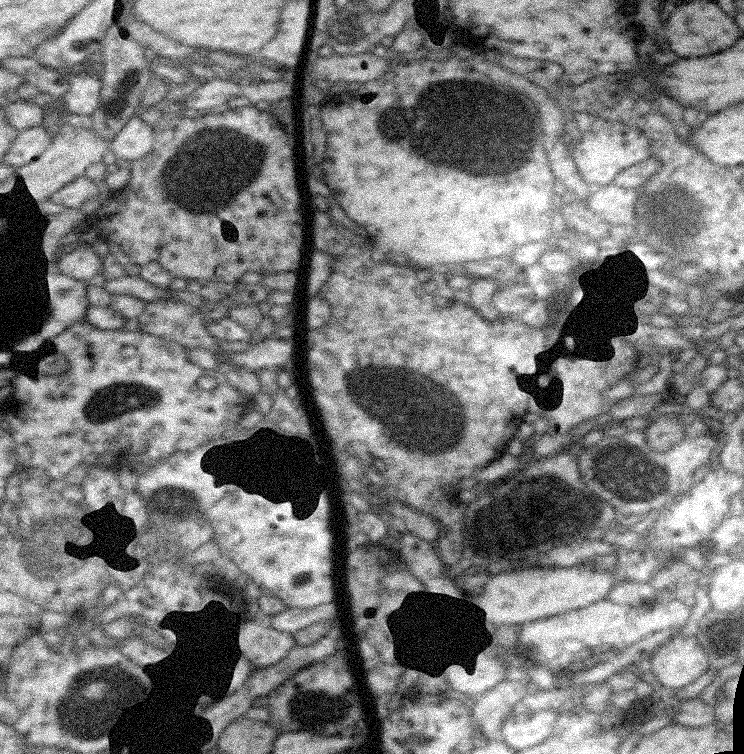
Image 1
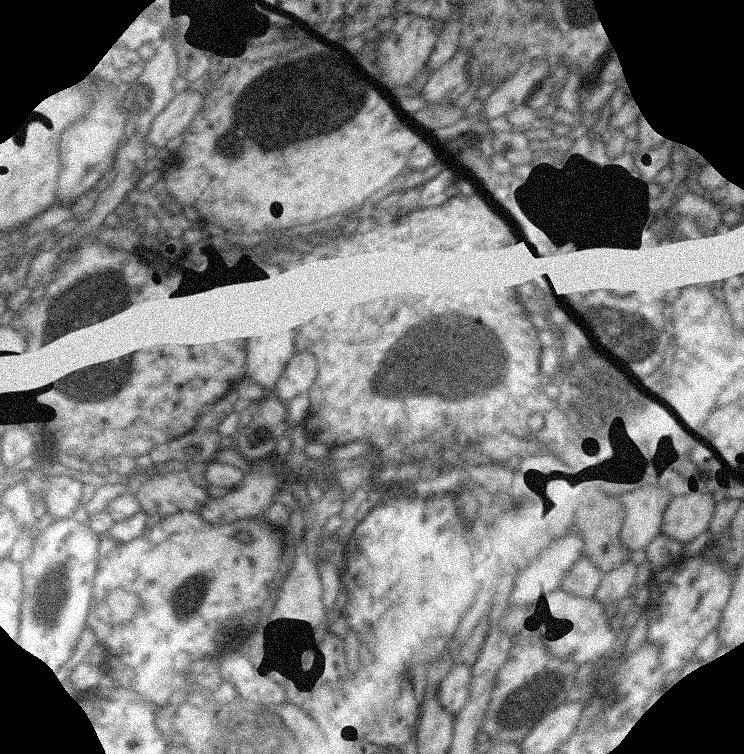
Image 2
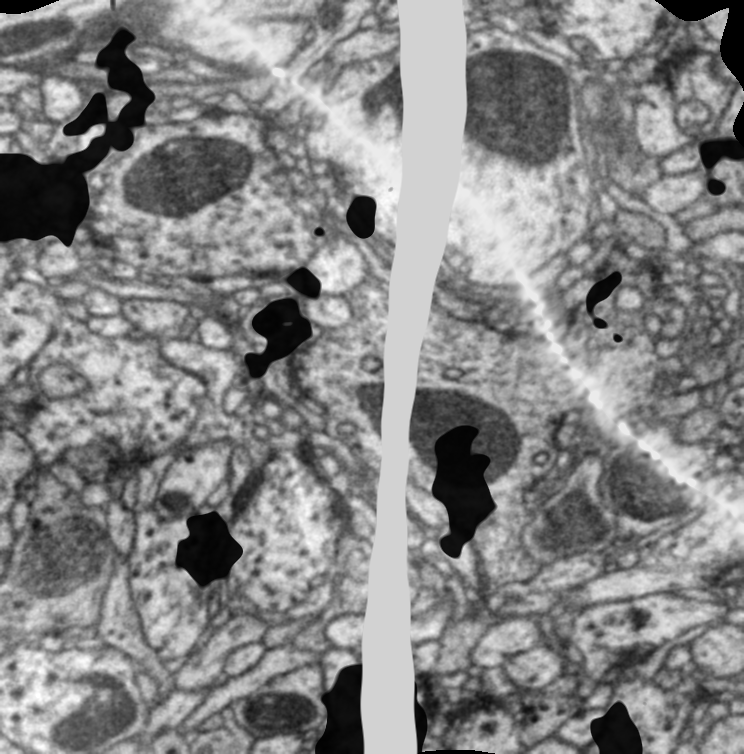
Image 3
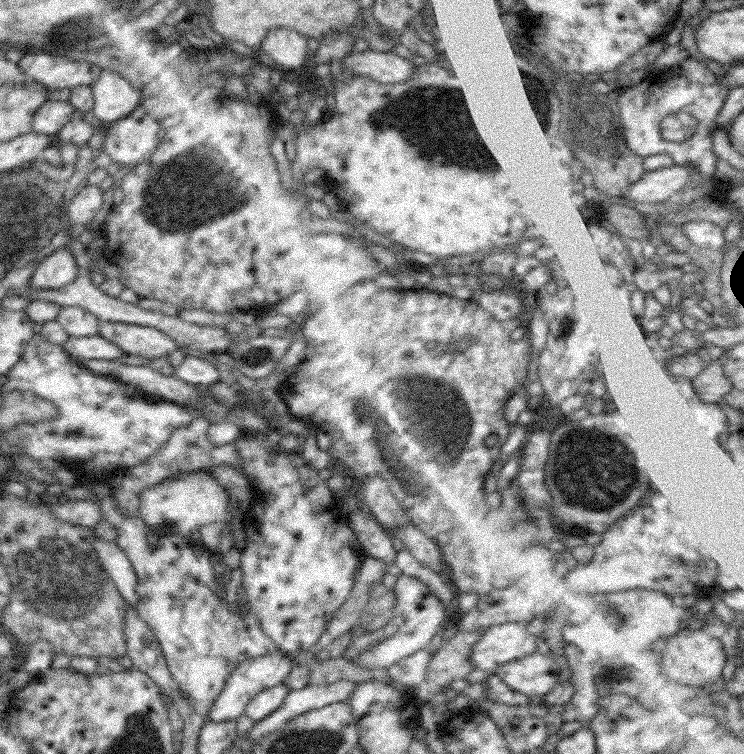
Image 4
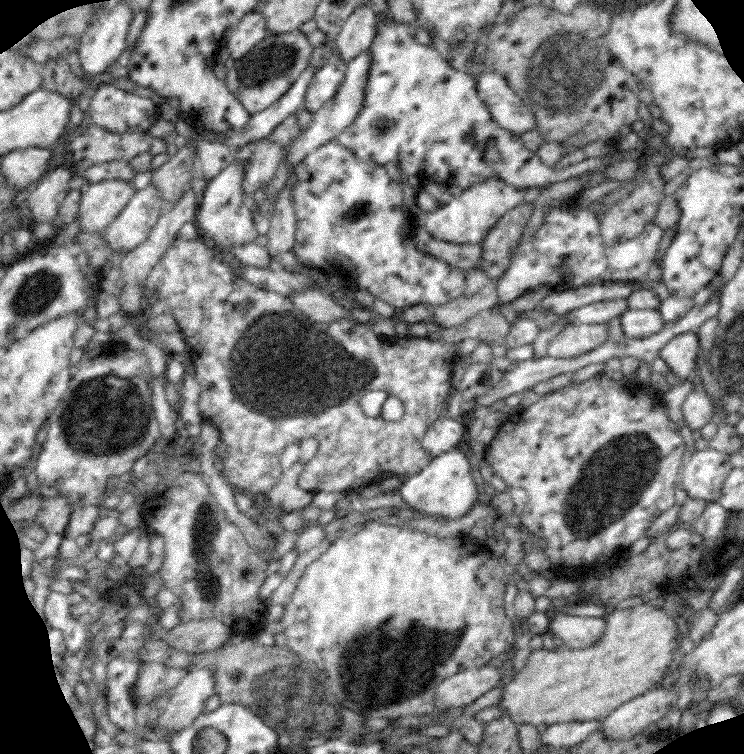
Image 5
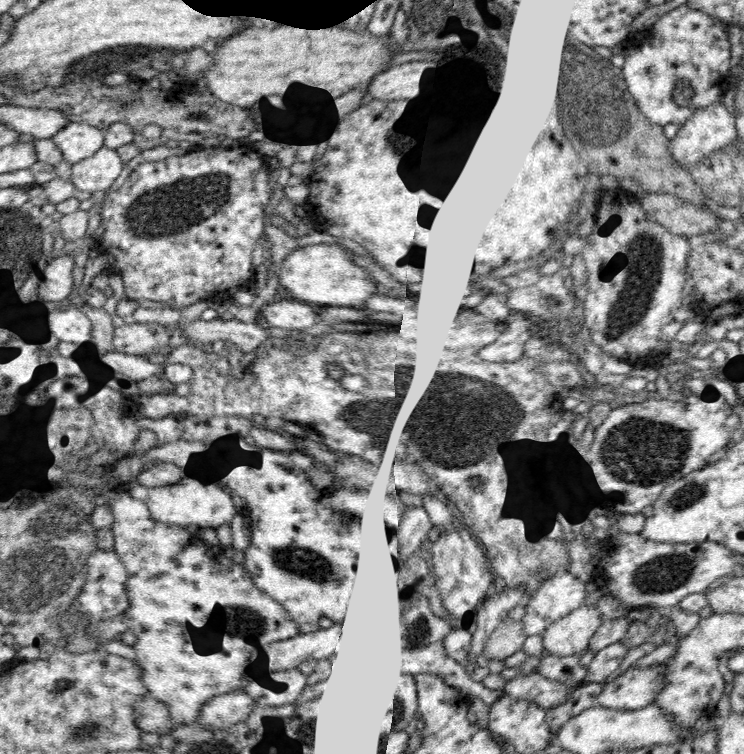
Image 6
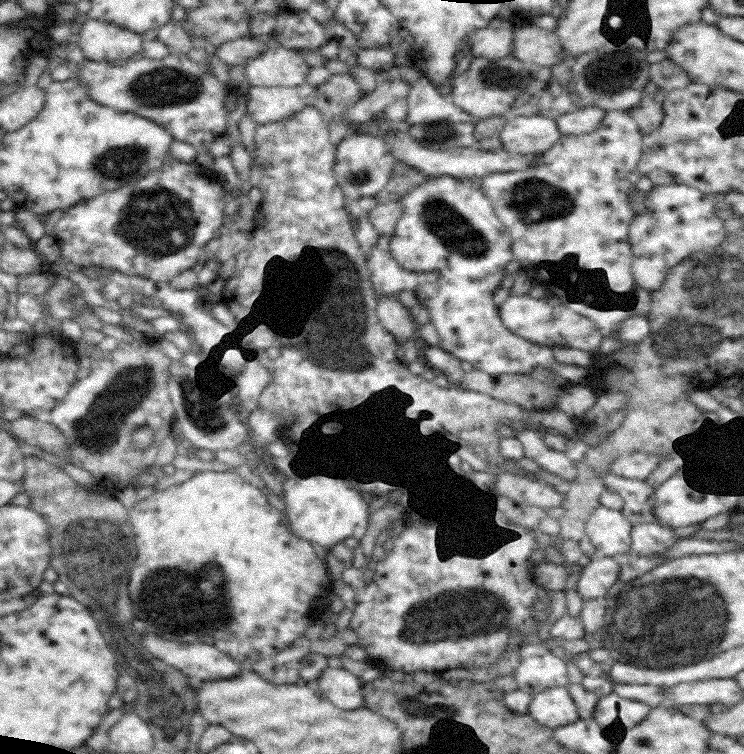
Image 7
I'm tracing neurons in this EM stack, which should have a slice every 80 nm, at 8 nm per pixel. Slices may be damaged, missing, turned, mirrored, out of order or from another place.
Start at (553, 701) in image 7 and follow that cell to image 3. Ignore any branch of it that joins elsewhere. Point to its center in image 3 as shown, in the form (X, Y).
(62, 98)

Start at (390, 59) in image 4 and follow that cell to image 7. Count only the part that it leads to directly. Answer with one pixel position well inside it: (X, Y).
(196, 660)

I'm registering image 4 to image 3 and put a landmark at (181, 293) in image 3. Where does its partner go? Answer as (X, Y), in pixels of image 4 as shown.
(162, 322)

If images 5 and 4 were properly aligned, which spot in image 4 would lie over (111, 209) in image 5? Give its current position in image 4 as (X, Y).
(532, 663)

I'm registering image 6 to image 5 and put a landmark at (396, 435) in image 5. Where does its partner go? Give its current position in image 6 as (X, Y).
(338, 346)

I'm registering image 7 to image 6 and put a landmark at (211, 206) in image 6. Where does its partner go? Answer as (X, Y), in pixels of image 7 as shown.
(430, 607)

